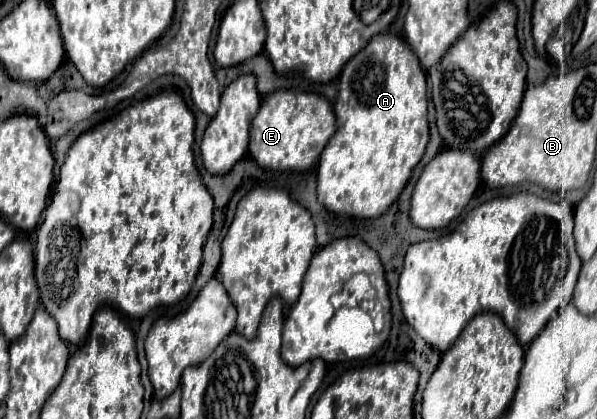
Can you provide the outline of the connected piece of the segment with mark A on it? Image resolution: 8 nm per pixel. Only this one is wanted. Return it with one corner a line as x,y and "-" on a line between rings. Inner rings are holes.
377,34
339,76
337,132
317,166
317,196
337,216
379,218
405,188
429,142
425,72
395,34

